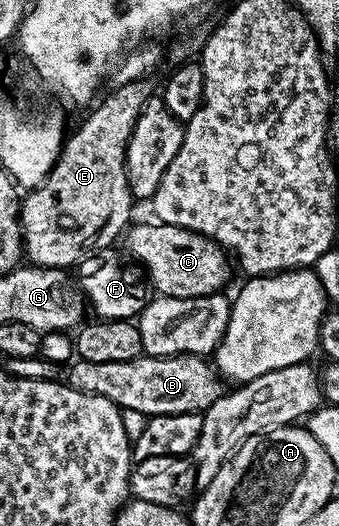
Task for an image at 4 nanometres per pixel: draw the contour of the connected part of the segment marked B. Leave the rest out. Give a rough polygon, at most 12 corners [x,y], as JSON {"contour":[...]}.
{"contour":[[204,356],[68,365],[75,390],[144,416],[205,413],[227,388]]}

